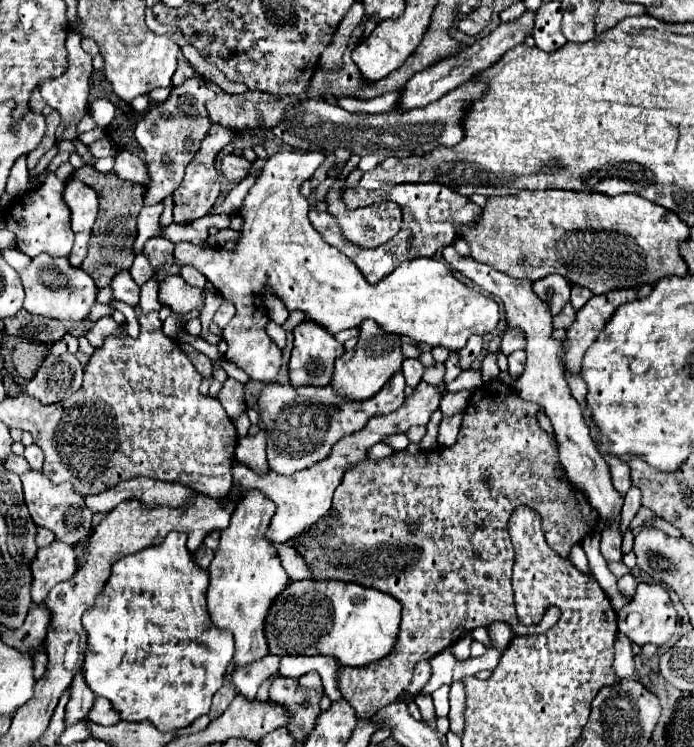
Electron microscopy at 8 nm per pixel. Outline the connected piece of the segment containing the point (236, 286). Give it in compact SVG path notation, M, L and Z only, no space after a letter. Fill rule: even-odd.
M279 152L271 156L263 164L259 178L249 188L243 200L243 206L239 210L239 216L243 218L243 228L239 230L241 236L233 250L225 250L221 246L203 248L203 246L195 246L189 242L175 244L175 250L173 250L175 264L191 264L199 268L199 272L203 272L203 276L215 286L217 294L221 294L225 300L229 300L235 306L235 316L223 330L223 338L229 346L225 354L227 360L231 360L241 370L245 370L253 380L275 382L279 368L281 368L281 358L277 358L277 344L265 332L265 326L267 326L265 320L269 320L267 310L263 306L265 290L275 294L289 312L301 310L307 320L317 322L329 334L337 334L349 328L359 328L363 320L371 318L385 332L409 336L413 342L425 342L429 346L445 346L449 350L461 350L467 344L469 336L473 334L483 336L483 334L493 332L499 322L497 302L461 284L445 262L435 260L435 258L407 260L387 278L383 278L379 284L369 284L359 272L359 268L345 254L329 246L319 236L319 232L311 226L307 218L309 202L301 196L299 190L301 190L301 184L309 180L313 172L323 164L323 160L325 160L323 152Z

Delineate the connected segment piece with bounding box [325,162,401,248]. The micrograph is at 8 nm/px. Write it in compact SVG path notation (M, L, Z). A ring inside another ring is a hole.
M341 162L341 164L333 164L329 170L327 170L327 176L335 178L335 182L329 186L327 194L325 194L325 202L327 202L327 212L335 218L339 230L341 230L341 236L345 240L349 240L351 244L355 246L361 246L361 248L377 248L381 244L385 244L387 240L391 240L397 232L399 232L399 226L401 226L401 208L389 200L381 202L381 204L373 204L373 206L367 206L367 208L359 208L359 210L347 210L341 196L339 196L339 176L341 176L341 170L345 168L347 162Z

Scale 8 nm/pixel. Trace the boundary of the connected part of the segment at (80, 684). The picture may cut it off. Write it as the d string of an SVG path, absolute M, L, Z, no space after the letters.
M79 670L69 688L69 702L65 708L65 726L73 726L75 722L83 720L87 716L93 700L95 700L95 694L91 692L91 688L87 686L87 682L83 678L83 670Z

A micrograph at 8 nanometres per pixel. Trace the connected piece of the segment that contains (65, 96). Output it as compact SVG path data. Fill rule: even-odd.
M69 32L69 36L67 36L67 54L69 54L69 68L67 68L67 72L63 76L55 78L55 80L45 80L39 86L39 92L45 98L45 102L59 112L61 126L65 126L65 129L75 130L78 119L83 118L87 114L89 76L93 72L93 66L91 66L91 56L81 48L81 38L75 32Z

